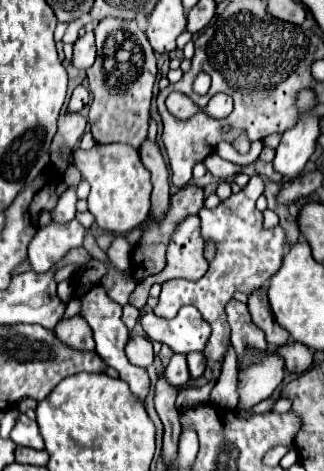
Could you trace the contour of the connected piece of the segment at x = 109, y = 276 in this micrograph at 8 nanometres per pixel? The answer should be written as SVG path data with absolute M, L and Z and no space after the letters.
M108 266L108 272L100 280L100 284L102 284L102 288L106 288L108 296L114 302L118 302L120 306L126 306L130 294L136 288L136 278L132 276L130 270L118 270L114 266Z

